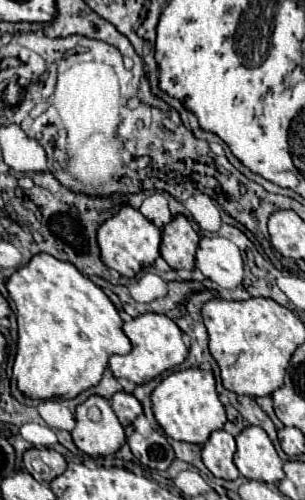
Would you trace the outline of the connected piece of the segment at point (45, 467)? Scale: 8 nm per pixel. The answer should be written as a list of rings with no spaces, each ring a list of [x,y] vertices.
[[[30,448],[24,452],[24,468],[38,482],[50,482],[66,470],[66,460],[48,448]]]

